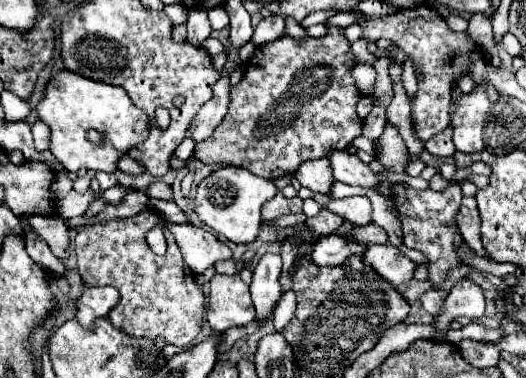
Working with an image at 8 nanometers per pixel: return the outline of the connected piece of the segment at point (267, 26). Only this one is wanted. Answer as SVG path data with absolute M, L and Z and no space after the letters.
M267 16L263 18L257 26L255 26L255 32L253 32L253 44L255 46L265 46L269 42L275 42L283 36L285 32L285 20L281 16Z

